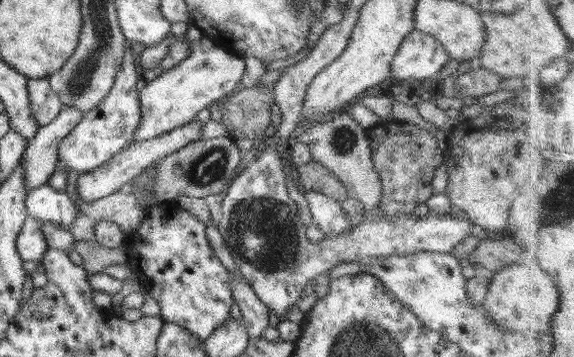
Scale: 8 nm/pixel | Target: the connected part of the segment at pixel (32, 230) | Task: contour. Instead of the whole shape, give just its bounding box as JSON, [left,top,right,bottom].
[17,217,48,264]

